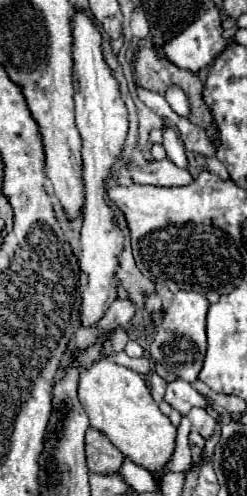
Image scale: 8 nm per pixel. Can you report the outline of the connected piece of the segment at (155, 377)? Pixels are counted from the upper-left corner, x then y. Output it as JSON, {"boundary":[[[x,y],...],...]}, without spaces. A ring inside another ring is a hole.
{"boundary":[[[151,374],[151,382],[149,382],[149,388],[151,388],[151,394],[153,394],[153,400],[159,404],[161,400],[163,400],[163,396],[165,396],[165,386],[167,386],[167,382],[159,376],[159,374]]]}

